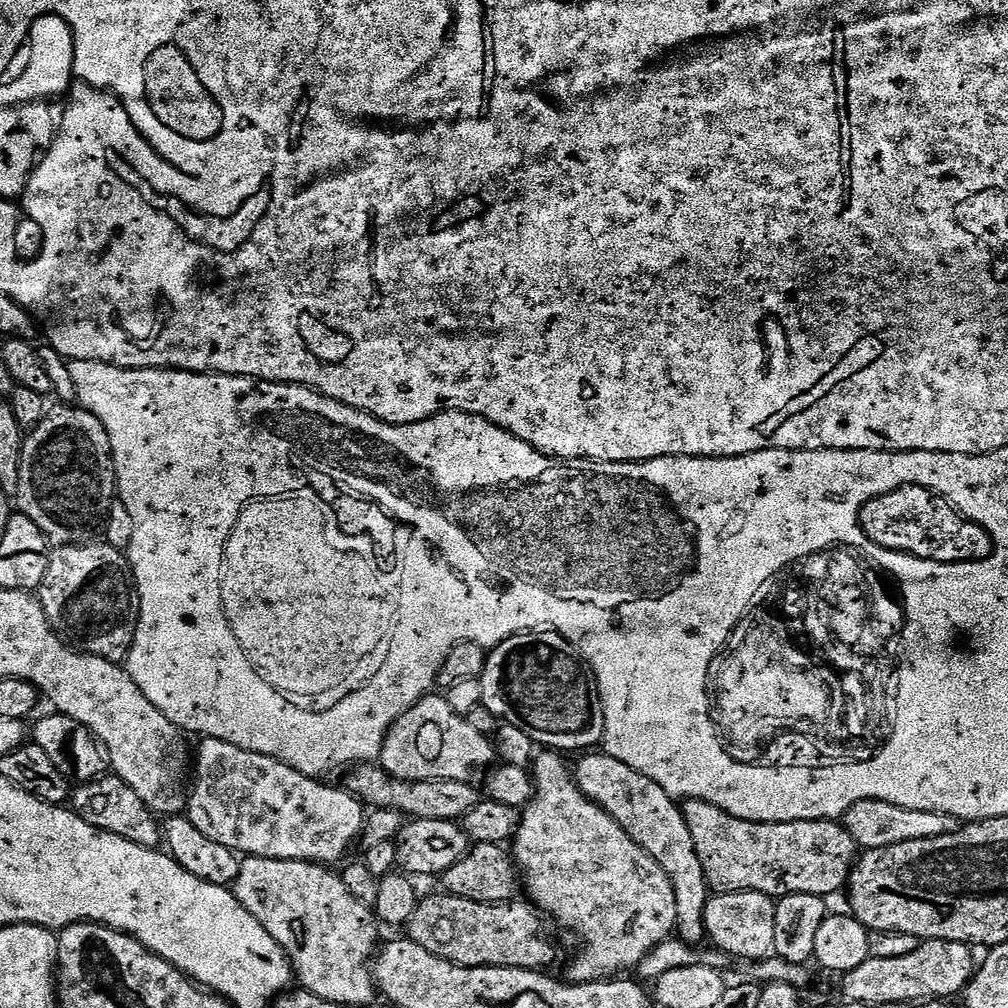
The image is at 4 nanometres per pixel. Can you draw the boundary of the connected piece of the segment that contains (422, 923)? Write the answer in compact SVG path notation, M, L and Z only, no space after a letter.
M425 895L406 925L407 939L422 950L463 968L551 969L548 967L556 960L556 948L544 929L545 917L531 903L517 898L506 904L483 904L439 895Z

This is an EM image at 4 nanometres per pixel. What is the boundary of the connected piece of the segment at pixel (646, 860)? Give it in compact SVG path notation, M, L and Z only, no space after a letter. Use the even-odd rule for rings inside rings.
M556 750L541 751L534 767L532 801L523 809L520 826L514 837L514 859L522 877L527 899L545 917L557 920L568 932L580 939L580 949L568 968L567 979L574 984L598 984L623 977L639 969L642 961L676 930L676 895L670 878L592 800L584 797L570 764Z

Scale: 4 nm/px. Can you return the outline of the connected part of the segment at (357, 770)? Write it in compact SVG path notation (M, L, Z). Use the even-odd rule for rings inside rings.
M365 762L351 769L352 777L346 783L347 791L351 792L357 800L363 802L369 809L398 810L406 818L413 820L454 820L463 821L474 806L478 806L482 799L482 792L479 787L476 788L468 780L399 780L394 778L388 772L385 772L376 762Z

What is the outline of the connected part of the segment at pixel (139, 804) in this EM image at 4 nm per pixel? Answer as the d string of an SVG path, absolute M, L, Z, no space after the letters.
M104 774L80 788L77 787L74 792L74 804L75 800L79 816L83 820L89 820L95 828L101 828L103 832L110 834L118 834L138 846L155 849L161 847L162 824L157 813L148 808L146 802L138 798L138 794L134 794L131 786L119 776Z

